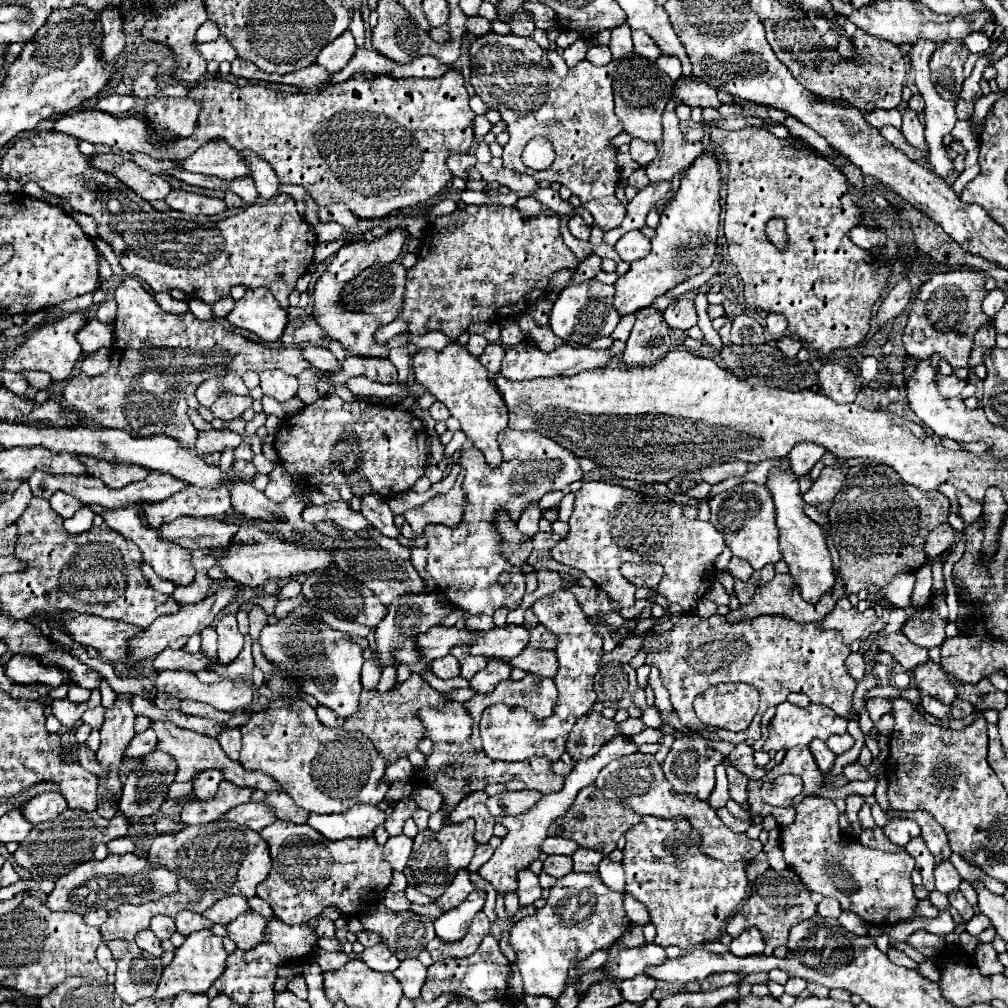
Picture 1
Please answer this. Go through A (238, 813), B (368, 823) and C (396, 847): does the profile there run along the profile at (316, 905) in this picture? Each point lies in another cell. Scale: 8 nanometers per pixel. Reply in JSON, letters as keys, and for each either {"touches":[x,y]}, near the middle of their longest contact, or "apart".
{"A":{"touches":[267,825]},"B":{"touches":[333,839]},"C":{"touches":[385,859]}}

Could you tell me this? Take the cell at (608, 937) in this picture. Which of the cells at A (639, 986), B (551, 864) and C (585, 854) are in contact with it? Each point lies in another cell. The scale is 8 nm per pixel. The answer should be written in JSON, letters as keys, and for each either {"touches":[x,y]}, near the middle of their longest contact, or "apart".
{"A":"apart","B":{"touches":[565,875]},"C":{"touches":[584,872]}}

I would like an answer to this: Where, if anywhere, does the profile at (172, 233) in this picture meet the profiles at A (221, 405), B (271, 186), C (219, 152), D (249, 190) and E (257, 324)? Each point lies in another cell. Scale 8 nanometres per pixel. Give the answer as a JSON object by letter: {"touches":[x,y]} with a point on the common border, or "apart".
{"A":"apart","B":{"touches":[269,197]},"C":"apart","D":{"touches":[254,202]},"E":{"touches":[271,294]}}

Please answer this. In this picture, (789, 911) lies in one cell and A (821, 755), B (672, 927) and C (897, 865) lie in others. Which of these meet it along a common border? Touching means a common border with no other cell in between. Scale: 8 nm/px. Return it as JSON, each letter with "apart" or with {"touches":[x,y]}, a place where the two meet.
{"A":"apart","B":{"touches":[738,908]},"C":{"touches":[799,877]}}

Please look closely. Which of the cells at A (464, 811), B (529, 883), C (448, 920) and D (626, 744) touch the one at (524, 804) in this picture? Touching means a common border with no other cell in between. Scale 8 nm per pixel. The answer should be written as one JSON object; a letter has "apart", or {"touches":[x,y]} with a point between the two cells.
{"A":{"touches":[489,809]},"B":"apart","C":"apart","D":{"touches":[524,812]}}

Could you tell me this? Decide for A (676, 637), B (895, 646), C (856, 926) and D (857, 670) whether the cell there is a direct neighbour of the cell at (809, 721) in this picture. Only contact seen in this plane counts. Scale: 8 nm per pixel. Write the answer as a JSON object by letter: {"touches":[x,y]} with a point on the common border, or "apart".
{"A":{"touches":[830,710]},"B":"apart","C":"apart","D":"apart"}

